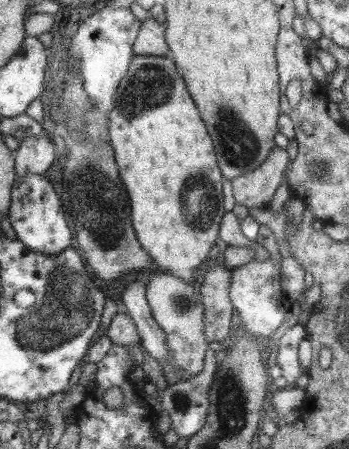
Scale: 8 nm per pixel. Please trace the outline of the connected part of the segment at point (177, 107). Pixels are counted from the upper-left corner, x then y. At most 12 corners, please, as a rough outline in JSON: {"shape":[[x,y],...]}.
{"shape":[[172,57],[135,58],[110,112],[135,230],[194,283],[223,176]]}

